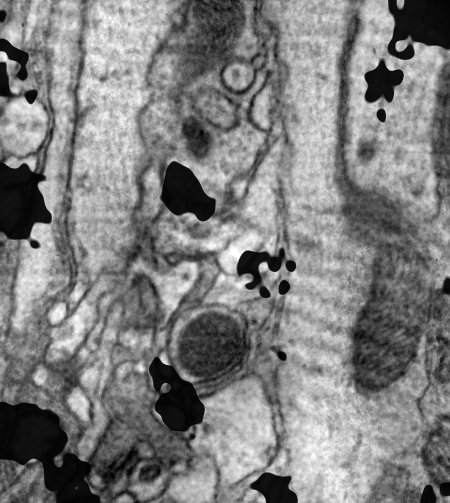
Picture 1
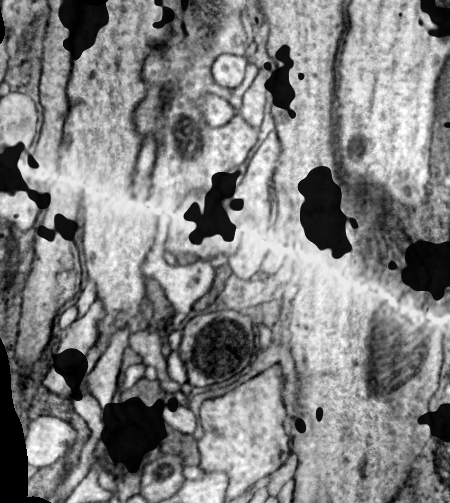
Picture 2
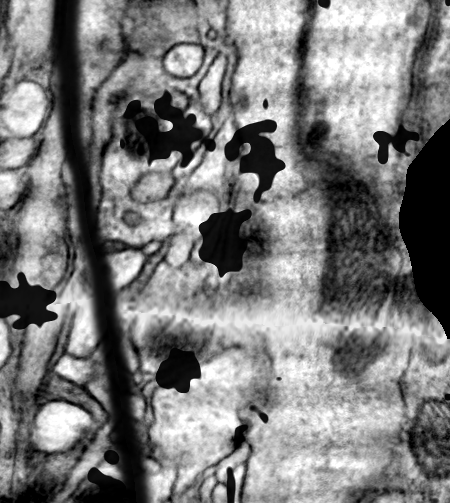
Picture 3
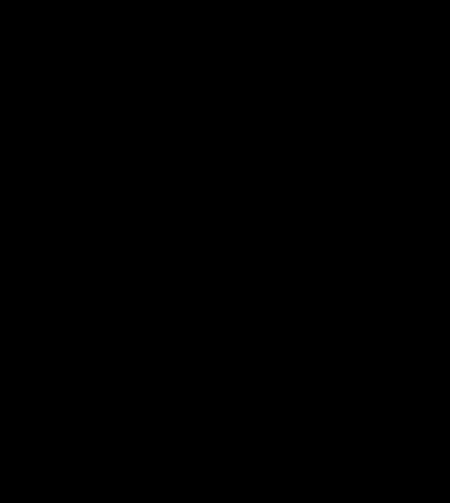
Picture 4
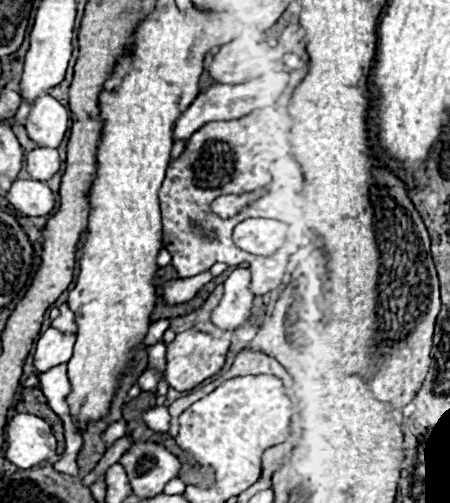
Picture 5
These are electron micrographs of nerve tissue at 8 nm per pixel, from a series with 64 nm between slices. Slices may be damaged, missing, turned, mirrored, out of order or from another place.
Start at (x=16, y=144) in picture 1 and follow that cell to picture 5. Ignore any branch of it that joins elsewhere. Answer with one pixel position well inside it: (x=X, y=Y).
(x=47, y=124)

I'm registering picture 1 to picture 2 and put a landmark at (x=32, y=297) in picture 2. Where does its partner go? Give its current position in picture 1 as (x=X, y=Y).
(x=22, y=294)

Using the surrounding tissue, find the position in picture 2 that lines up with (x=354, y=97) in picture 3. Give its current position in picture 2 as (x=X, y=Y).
(x=388, y=112)

